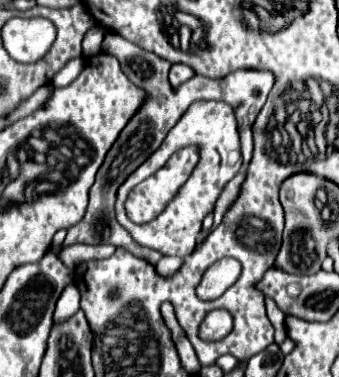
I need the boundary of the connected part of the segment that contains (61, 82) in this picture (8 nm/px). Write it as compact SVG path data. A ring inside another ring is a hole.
M78 56L78 58L72 58L56 76L54 76L54 80L52 80L52 84L54 86L68 86L68 84L72 84L74 80L76 80L76 76L82 72L82 68L84 68L84 58L82 56Z

